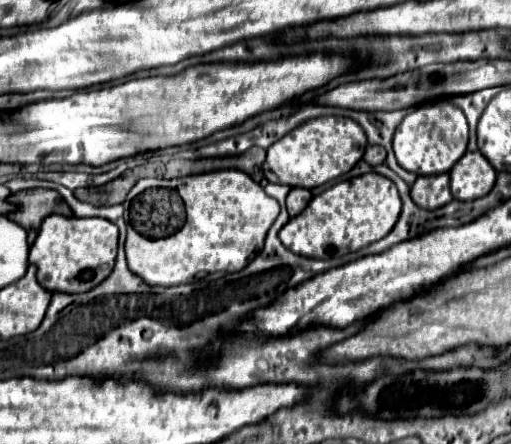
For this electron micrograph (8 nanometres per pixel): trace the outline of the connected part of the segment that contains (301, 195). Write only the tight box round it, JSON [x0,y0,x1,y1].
[287,187,311,217]

